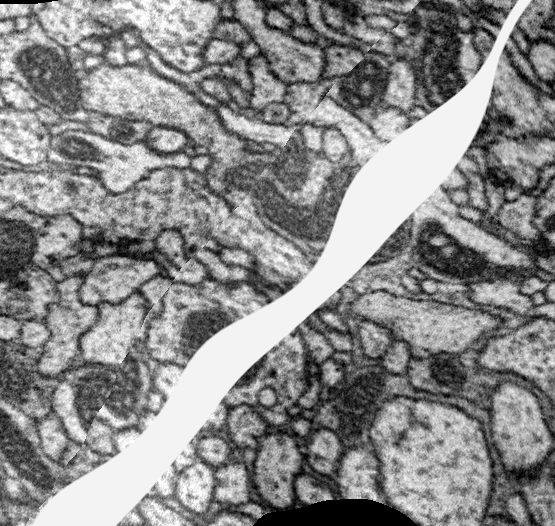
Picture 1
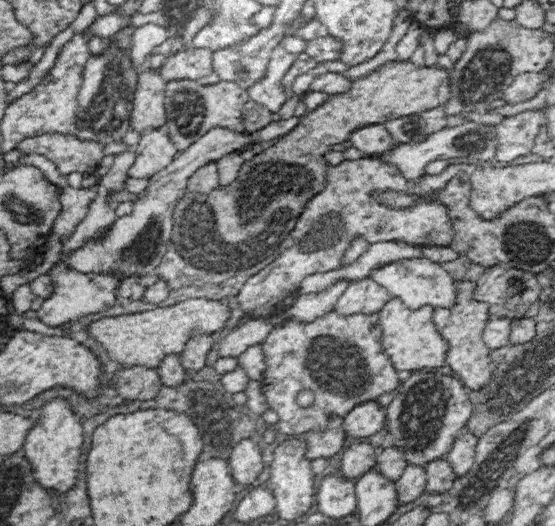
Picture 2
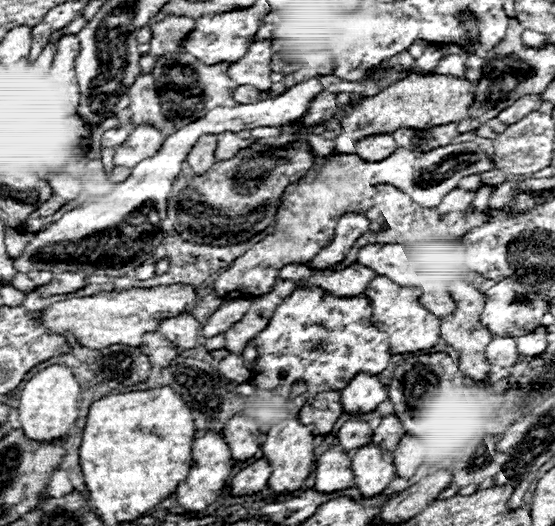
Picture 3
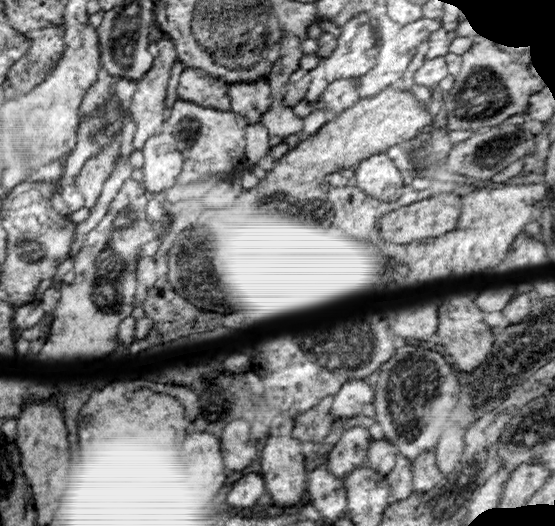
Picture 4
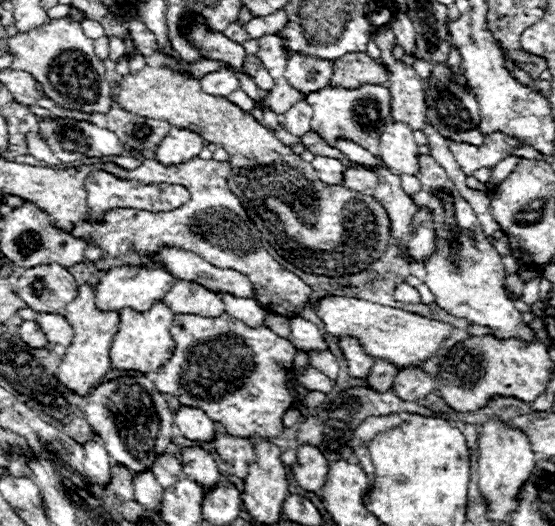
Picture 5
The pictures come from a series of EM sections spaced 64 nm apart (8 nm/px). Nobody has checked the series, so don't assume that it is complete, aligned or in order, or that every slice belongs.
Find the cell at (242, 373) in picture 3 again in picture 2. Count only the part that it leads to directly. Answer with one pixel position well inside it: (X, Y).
(235, 383)

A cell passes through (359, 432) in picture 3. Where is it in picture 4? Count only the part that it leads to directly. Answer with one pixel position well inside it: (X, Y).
(353, 446)

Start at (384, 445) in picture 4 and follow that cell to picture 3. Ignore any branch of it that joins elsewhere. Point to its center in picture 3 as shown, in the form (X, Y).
(388, 434)

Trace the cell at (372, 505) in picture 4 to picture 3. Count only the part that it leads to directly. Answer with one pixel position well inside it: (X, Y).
(371, 468)

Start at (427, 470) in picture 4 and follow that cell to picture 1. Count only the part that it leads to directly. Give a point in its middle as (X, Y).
(99, 436)

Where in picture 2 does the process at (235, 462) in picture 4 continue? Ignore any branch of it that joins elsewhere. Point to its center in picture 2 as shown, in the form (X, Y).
(245, 460)

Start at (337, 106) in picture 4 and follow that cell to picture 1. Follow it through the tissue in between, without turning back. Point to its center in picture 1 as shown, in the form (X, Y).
(215, 88)

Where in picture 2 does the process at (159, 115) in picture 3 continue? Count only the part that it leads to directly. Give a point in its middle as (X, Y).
(148, 114)

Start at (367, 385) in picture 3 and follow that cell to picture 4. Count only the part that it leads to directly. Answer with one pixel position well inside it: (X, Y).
(353, 397)

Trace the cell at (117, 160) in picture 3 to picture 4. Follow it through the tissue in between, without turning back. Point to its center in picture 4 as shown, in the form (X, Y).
(162, 162)

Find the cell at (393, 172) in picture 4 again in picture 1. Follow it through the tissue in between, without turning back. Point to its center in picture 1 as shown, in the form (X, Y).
(169, 141)

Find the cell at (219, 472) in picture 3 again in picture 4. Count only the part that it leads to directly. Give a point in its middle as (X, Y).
(204, 471)

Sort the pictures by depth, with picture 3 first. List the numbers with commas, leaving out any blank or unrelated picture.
3, 1, 2, 5, 4

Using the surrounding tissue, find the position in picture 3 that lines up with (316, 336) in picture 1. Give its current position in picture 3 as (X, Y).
(245, 328)

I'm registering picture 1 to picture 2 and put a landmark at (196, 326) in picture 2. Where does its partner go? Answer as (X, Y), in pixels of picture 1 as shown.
(371, 316)

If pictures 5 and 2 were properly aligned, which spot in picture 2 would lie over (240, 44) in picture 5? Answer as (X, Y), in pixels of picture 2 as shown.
(314, 44)

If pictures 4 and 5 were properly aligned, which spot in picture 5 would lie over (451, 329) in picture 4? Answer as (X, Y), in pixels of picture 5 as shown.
(99, 362)

